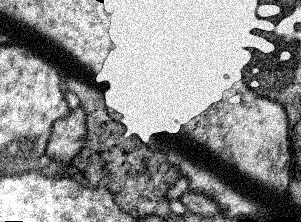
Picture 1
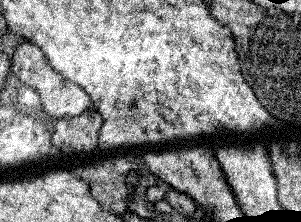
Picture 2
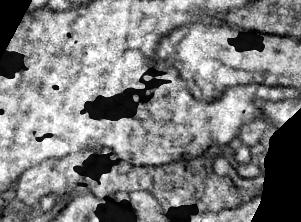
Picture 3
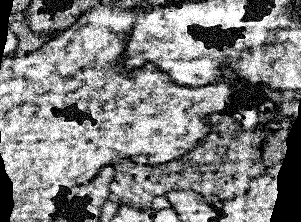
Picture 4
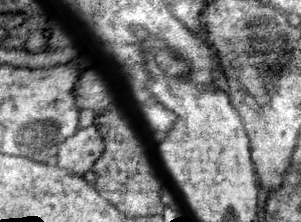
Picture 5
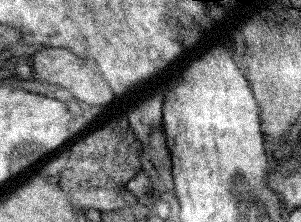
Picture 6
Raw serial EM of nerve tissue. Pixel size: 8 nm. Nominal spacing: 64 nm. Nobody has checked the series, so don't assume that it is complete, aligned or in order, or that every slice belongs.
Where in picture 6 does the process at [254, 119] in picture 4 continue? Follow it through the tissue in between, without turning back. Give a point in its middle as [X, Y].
[138, 184]

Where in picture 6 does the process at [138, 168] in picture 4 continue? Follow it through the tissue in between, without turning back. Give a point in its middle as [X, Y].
[105, 159]

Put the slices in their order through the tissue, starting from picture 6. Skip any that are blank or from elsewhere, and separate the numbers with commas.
6, 5, 4, 3, 2, 1

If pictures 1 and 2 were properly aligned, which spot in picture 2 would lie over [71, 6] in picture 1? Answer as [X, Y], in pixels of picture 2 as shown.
[91, 5]

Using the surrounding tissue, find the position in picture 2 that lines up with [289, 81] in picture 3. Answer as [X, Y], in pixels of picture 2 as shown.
[241, 207]

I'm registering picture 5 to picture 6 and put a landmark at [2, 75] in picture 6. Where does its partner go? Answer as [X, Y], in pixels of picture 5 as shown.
[10, 46]

